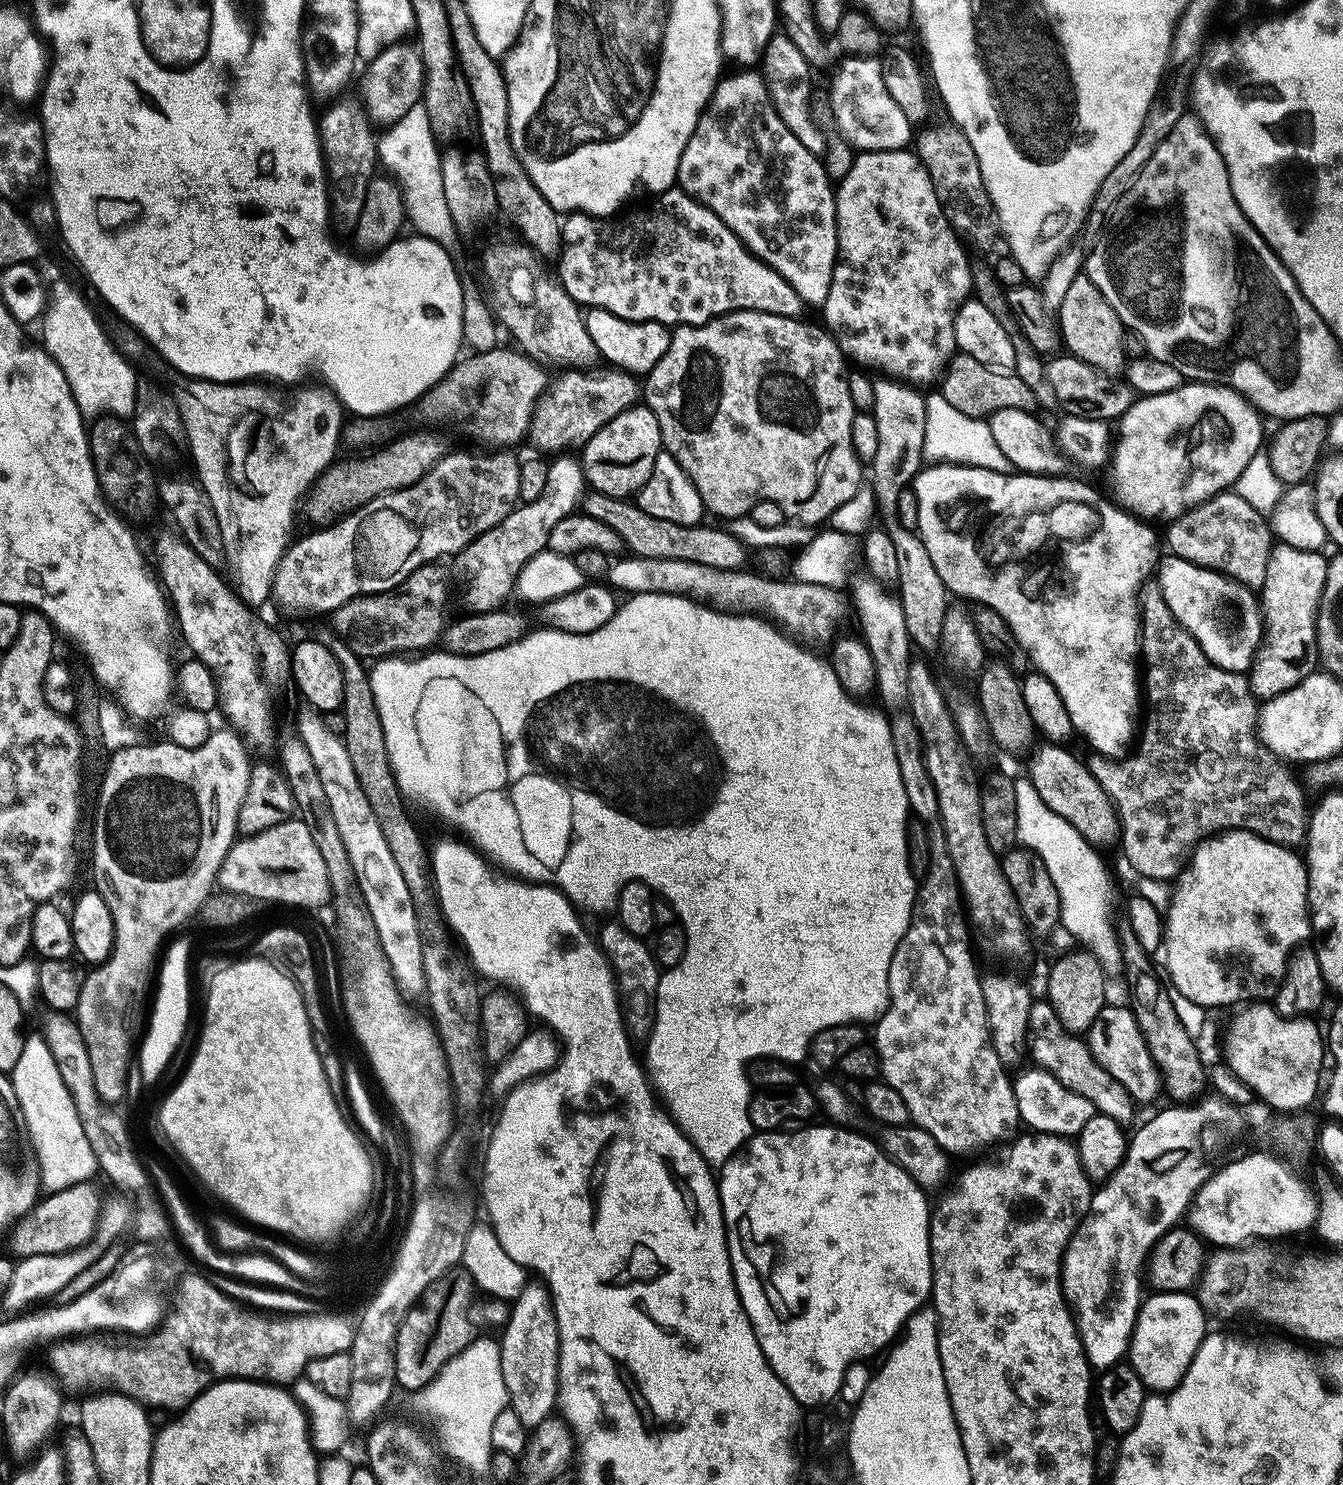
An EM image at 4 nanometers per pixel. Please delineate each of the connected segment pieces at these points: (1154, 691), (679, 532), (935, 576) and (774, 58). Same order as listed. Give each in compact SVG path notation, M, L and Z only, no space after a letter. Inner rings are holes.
M1148 586L1143 589L1140 599L1140 619L1140 647L1138 652L1142 657L1142 684L1146 689L1146 715L1142 720L1142 731L1139 733L1138 743L1135 745L1134 751L1123 758L1092 754L1086 760L1090 774L1094 774L1094 778L1098 778L1102 790L1106 790L1106 794L1116 806L1116 815L1120 817L1118 844L1119 847L1124 847L1124 856L1128 859L1129 866L1133 868L1133 873L1136 876L1145 876L1165 882L1175 881L1192 849L1201 840L1225 830L1253 832L1256 836L1285 846L1303 845L1306 840L1310 810L1308 806L1304 806L1304 796L1300 790L1300 784L1292 777L1292 772L1288 769L1291 767L1287 763L1274 758L1272 753L1258 741L1257 735L1254 733L1254 727L1258 722L1258 700L1257 697L1252 695L1252 689L1248 687L1247 675L1222 670L1216 664L1212 664L1210 658L1206 658L1206 654L1198 646L1194 637L1172 617L1170 606L1166 606L1166 598L1162 598L1159 587Z
M595 490L583 497L582 512L616 530L635 555L678 562L698 562L702 566L714 566L727 572L745 567L745 544L728 533L725 527L704 528L703 523L682 526L678 522L666 522L662 518L654 518L654 514L646 514L646 510L639 508L631 499L607 496Z
M891 378L877 379L873 388L874 404L870 415L878 426L878 450L870 462L870 487L876 499L879 519L884 519L883 531L890 534L890 542L894 542L894 551L898 557L898 599L905 612L906 630L909 631L911 643L917 649L936 650L940 647L942 620L950 607L950 593L930 559L919 532L904 529L898 512L899 495L916 479L925 463L926 399L916 393L919 391L913 385Z
M782 30L773 34L764 48L762 75L766 82L766 90L774 102L774 110L778 110L778 118L782 118L786 126L790 126L790 134L794 134L794 138L798 138L798 142L802 142L806 150L810 150L815 156L823 157L826 150L824 131L812 120L814 72L806 58L802 58L802 50L798 50L798 46L794 46L794 42L790 42L790 38Z

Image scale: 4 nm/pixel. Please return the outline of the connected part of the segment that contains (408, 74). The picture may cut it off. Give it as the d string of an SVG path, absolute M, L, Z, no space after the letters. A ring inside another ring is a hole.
M408 42L399 44L391 44L386 50L382 50L382 54L378 54L374 59L367 61L364 77L360 80L360 97L359 103L362 105L365 116L373 125L382 124L381 126L389 126L398 122L400 118L411 107L421 103L424 94L424 62L420 56L419 47L408 45Z

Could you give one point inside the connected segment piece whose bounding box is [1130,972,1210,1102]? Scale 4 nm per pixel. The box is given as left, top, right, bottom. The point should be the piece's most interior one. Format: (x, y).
(1182, 1072)

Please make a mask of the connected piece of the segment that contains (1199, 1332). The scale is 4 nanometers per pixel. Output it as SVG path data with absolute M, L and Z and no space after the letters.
M1156 1292L1141 1303L1127 1359L1138 1378L1142 1378L1145 1389L1163 1394L1180 1385L1205 1338L1204 1320L1206 1313L1203 1306L1195 1295L1188 1292Z

